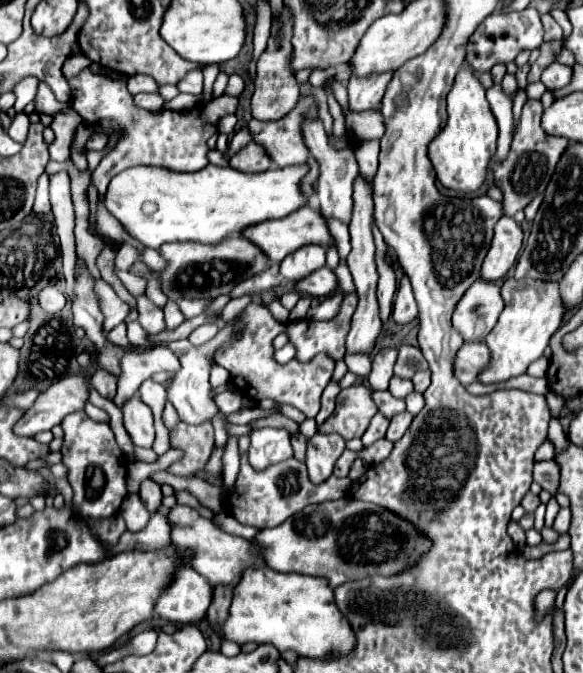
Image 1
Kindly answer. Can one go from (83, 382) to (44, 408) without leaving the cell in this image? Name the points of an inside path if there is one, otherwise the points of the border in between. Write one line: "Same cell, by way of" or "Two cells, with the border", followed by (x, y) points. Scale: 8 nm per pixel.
Same cell, by way of (62, 391)

